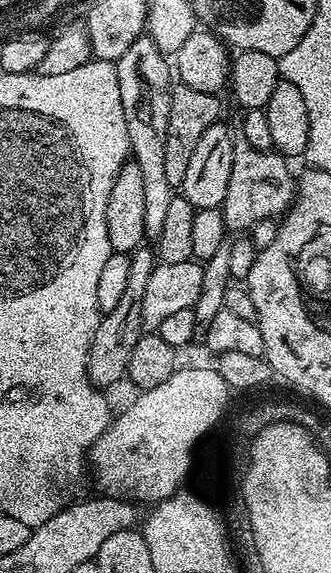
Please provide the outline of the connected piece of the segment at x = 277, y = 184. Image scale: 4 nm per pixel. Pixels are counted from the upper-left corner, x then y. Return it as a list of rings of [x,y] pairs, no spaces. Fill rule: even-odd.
[[[243,138],[236,140],[234,166],[230,166],[230,186],[222,205],[224,225],[229,233],[244,234],[260,219],[279,217],[287,213],[296,199],[297,177],[288,169],[289,161],[279,152],[254,150]]]

